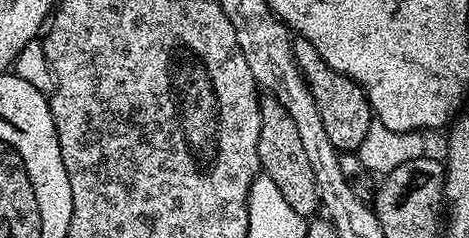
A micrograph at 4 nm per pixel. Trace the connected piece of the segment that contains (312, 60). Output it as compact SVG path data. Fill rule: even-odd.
M295 37L293 43L294 59L298 70L302 73L302 79L316 100L316 108L320 108L320 120L324 120L328 140L332 140L332 144L339 152L356 152L372 121L370 101L367 100L365 92L361 90L357 82L333 70L322 59L320 52L316 52L312 44L308 44L308 40Z

